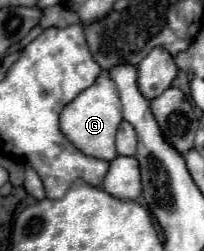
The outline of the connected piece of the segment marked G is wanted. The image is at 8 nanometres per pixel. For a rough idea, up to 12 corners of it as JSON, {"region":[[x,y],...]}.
{"region":[[101,74],[69,102],[59,126],[83,154],[113,160],[121,116]]}

